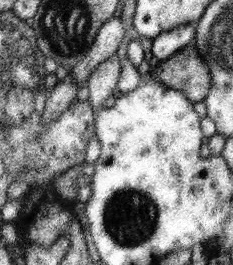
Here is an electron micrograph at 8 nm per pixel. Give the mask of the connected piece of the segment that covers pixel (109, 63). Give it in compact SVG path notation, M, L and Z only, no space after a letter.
M115 54L102 61L86 78L86 86L89 88L87 102L92 104L95 112L105 107L105 101L117 90L119 72L121 72L121 60Z

